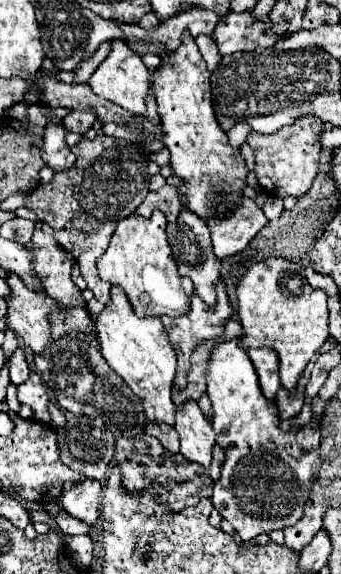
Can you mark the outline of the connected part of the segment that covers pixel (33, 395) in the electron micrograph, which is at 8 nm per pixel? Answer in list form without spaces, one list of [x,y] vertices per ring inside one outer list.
[[[31,373],[25,383],[17,385],[17,399],[21,405],[27,405],[33,409],[33,415],[37,421],[49,425],[49,421],[51,421],[51,417],[47,413],[49,397],[47,397],[45,385],[37,373]]]

